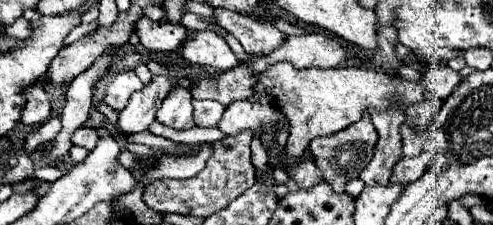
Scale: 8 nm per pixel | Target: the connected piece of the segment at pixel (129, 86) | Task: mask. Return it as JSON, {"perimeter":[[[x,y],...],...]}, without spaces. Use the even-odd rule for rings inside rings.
{"perimeter":[[[122,71],[108,85],[104,103],[108,103],[108,107],[112,107],[116,113],[120,113],[126,107],[132,93],[140,91],[142,87],[144,87],[144,83],[138,79],[138,75],[134,71]]]}

